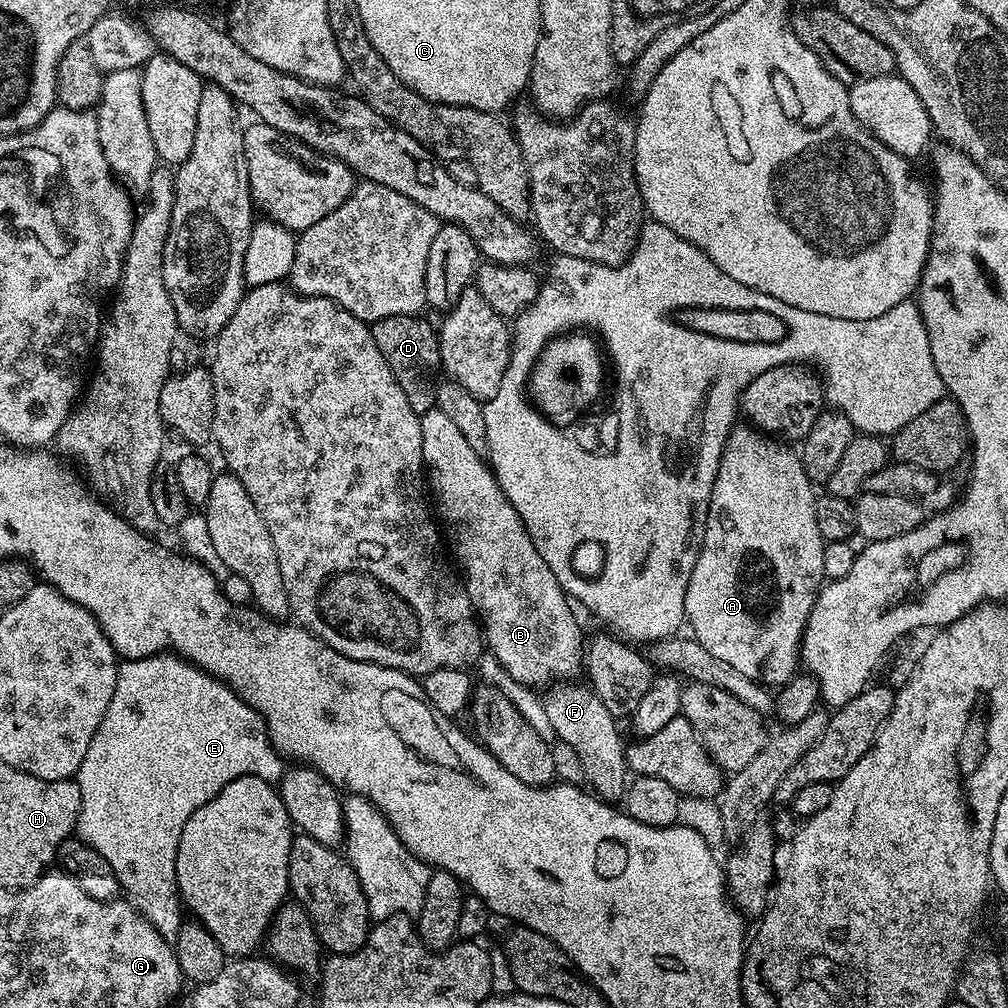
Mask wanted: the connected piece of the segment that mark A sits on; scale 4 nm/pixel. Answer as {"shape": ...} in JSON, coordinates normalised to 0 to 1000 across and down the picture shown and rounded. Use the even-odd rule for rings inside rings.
{"shape":[[[745,423],[737,424],[727,424],[722,430],[722,438],[714,455],[708,486],[704,490],[704,498],[702,499],[698,538],[692,554],[688,558],[685,577],[681,581],[679,610],[682,622],[687,622],[686,630],[696,641],[700,641],[700,645],[704,645],[704,649],[708,649],[708,653],[716,653],[716,657],[728,661],[728,665],[732,665],[732,669],[740,669],[740,673],[752,675],[759,681],[773,681],[780,678],[792,663],[794,635],[798,632],[798,622],[804,613],[804,605],[810,596],[810,588],[813,586],[819,575],[815,565],[815,550],[817,549],[819,538],[812,526],[812,514],[810,513],[812,488],[808,483],[808,479],[800,470],[795,456],[795,449],[785,439],[773,435],[767,435],[765,432]]]}

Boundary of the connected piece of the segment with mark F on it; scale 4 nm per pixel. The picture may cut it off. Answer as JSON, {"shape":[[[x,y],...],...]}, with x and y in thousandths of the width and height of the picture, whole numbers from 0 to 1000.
{"shape":[[[552,677],[538,690],[538,701],[546,716],[553,735],[569,740],[577,760],[582,777],[590,789],[600,796],[611,796],[621,786],[625,774],[625,765],[620,750],[621,734],[615,731],[611,723],[612,711],[597,700],[597,696],[587,687],[586,682],[569,680],[569,677]]]}

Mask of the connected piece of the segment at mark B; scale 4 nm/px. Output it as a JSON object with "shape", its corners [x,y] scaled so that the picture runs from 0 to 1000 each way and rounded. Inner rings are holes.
{"shape":[[[429,405],[417,414],[417,426],[427,492],[435,512],[437,507],[438,520],[440,515],[442,536],[450,552],[452,547],[451,555],[460,559],[459,570],[462,572],[464,592],[468,594],[468,602],[474,608],[483,646],[500,662],[503,674],[513,679],[544,681],[553,673],[571,673],[569,671],[576,670],[577,644],[581,639],[581,631],[575,628],[575,619],[567,608],[565,592],[550,573],[546,562],[538,558],[534,546],[530,546],[530,538],[518,514],[514,514],[510,502],[506,502],[502,490],[494,482],[485,457],[468,445],[466,438],[462,438],[462,434],[458,432],[458,427],[454,427],[452,420],[438,411],[437,405]]]}

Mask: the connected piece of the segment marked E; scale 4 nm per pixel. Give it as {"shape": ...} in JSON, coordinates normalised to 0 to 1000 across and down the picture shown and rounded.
{"shape":[[[160,649],[145,651],[136,655],[123,655],[115,665],[115,680],[113,692],[109,692],[109,700],[105,700],[105,708],[101,708],[101,716],[97,724],[93,724],[93,732],[89,732],[89,744],[85,744],[85,752],[81,752],[81,760],[75,765],[74,776],[79,781],[79,811],[75,813],[74,824],[78,832],[83,833],[105,855],[109,855],[109,863],[117,871],[122,888],[131,896],[142,909],[154,919],[165,931],[173,931],[179,925],[181,916],[181,897],[175,884],[175,852],[177,851],[177,831],[181,831],[181,819],[196,804],[196,800],[204,800],[208,792],[212,792],[232,772],[237,770],[255,770],[267,776],[277,775],[284,765],[283,751],[279,750],[270,740],[270,733],[266,731],[266,719],[258,707],[252,705],[248,699],[239,694],[231,684],[220,675],[214,674],[206,667],[199,665],[195,659],[182,655],[174,649]]]}

